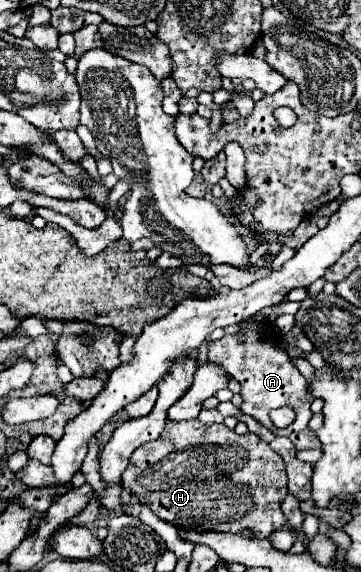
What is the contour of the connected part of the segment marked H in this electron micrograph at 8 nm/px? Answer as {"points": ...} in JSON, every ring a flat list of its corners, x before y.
{"points":[[199,419,179,423,167,421,157,441,139,447,131,455,131,463,125,469,121,483,155,515,173,523,175,527,223,533,241,533,249,529,255,537,269,537,281,527,295,531,287,525,287,519,281,511,281,501,287,495,287,473,281,455,257,435,237,435,225,425,205,425]]}

